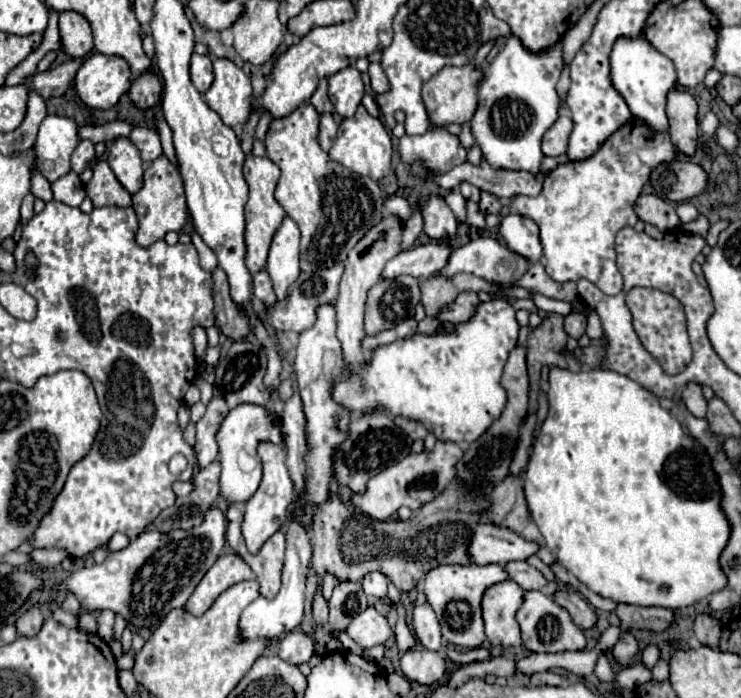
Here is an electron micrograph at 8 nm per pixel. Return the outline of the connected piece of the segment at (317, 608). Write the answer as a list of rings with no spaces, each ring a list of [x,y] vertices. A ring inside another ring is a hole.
[[[318,592],[314,600],[314,622],[318,626],[324,626],[328,622],[328,602],[322,598],[322,592]]]

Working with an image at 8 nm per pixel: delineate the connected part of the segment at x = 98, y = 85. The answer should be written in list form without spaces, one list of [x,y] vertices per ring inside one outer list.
[[[94,54],[76,74],[76,94],[90,108],[108,110],[130,90],[130,64],[120,56]]]

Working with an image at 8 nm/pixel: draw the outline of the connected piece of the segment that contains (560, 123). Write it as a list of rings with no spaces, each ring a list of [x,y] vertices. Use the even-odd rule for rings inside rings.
[[[561,108],[559,110],[558,120],[544,134],[544,140],[542,140],[542,152],[546,156],[560,156],[560,154],[566,152],[568,138],[570,138],[570,132],[572,132],[571,117],[568,109]]]

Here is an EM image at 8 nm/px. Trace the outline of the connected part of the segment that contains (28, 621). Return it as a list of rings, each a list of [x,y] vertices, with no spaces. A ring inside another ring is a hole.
[[[32,606],[22,618],[16,620],[16,630],[18,636],[36,636],[42,628],[42,612],[38,606]]]

